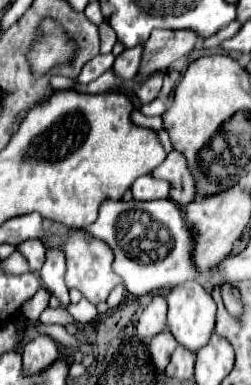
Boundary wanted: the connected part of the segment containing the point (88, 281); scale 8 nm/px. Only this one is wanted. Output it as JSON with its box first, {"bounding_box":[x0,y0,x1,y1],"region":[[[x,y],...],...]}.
{"bounding_box":[44,222,122,304],"region":[[[46,222],[46,234],[50,234],[50,242],[44,242],[48,248],[62,248],[66,254],[66,286],[68,288],[78,288],[86,300],[92,304],[100,304],[108,298],[114,286],[122,284],[122,278],[114,274],[112,262],[114,262],[114,252],[106,242],[88,238],[88,234],[82,234],[80,230],[58,226],[56,222]]]}

